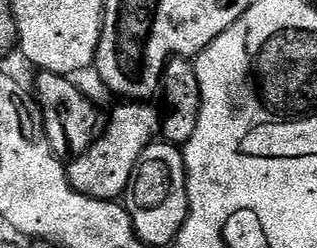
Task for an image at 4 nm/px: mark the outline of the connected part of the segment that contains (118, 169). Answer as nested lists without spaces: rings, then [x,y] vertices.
[[[126,101],[118,106],[122,107],[116,108],[111,113],[110,120],[106,123],[106,132],[74,164],[69,164],[68,167],[68,178],[75,191],[84,193],[93,199],[114,201],[125,192],[134,172],[134,167],[140,161],[140,157],[146,154],[146,146],[155,138],[156,132],[160,127],[160,111],[157,106],[151,105],[146,101]]]

